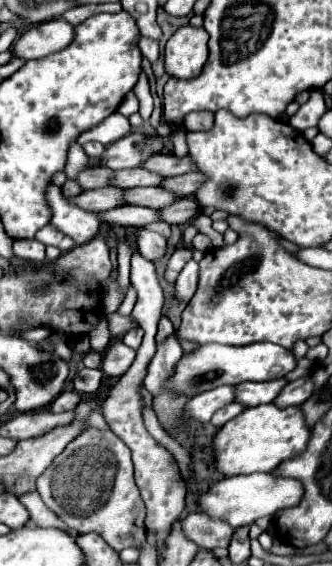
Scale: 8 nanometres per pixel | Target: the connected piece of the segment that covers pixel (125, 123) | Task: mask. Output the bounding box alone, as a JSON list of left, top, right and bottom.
[77,111,131,147]

